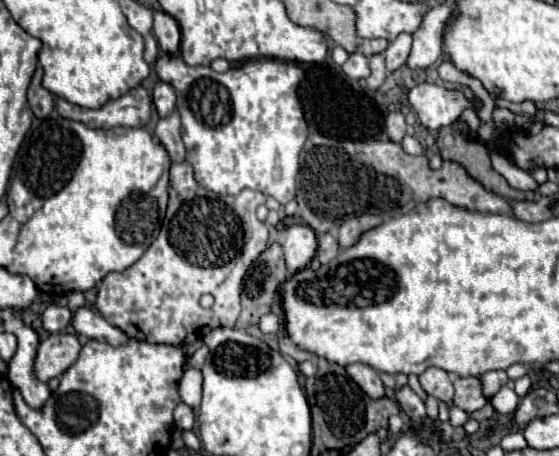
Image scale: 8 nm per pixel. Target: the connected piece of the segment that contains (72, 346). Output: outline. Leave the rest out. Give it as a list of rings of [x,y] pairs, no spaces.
[[[74,333],[50,335],[38,345],[38,353],[34,359],[34,375],[48,383],[52,377],[62,375],[80,353],[80,343]]]

